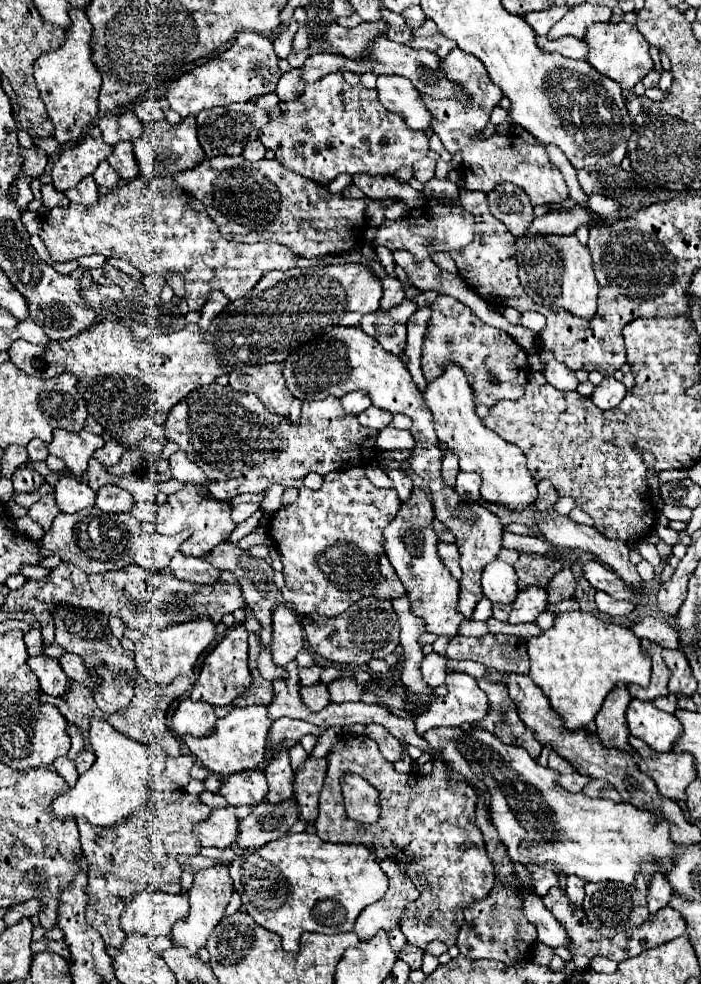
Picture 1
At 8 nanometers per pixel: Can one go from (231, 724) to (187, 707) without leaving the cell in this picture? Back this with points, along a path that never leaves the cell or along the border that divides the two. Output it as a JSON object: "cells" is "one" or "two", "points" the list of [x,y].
{"cells":"two","points":[[181,738],[188,735],[196,737],[205,737],[211,735],[212,731],[215,729],[216,721],[218,719]]}

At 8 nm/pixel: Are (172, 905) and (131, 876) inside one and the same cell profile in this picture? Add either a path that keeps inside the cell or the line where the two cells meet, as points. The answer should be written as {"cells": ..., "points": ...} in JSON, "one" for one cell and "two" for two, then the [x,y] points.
{"cells":"two","points":[[126,935],[121,930],[121,914],[125,910],[125,906],[135,897],[135,894],[150,887],[169,894],[179,895],[182,893]]}

